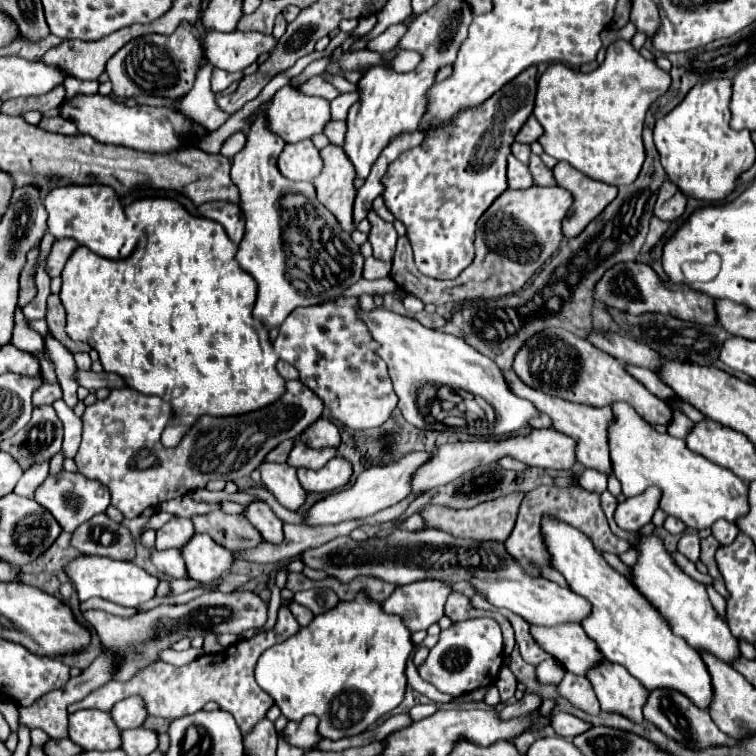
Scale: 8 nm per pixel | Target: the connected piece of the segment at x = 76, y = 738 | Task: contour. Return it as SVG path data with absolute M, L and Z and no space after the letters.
M79 710L69 714L69 740L83 750L119 748L119 728L103 710Z

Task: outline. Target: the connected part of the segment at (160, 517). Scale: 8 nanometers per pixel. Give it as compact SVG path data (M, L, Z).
M157 512L157 514L153 514L149 520L147 520L147 524L143 526L143 532L145 530L159 530L167 520L171 520L173 516L171 514L165 514L165 512Z

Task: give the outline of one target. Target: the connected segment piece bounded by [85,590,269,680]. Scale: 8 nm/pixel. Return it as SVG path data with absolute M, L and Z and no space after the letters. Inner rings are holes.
M205 592L203 596L175 606L157 606L147 612L139 612L131 618L113 616L103 610L87 610L85 622L97 630L105 648L119 654L119 672L115 680L129 680L139 668L157 662L157 652L173 646L183 636L205 636L209 632L241 634L251 628L261 628L267 622L267 602L257 592Z

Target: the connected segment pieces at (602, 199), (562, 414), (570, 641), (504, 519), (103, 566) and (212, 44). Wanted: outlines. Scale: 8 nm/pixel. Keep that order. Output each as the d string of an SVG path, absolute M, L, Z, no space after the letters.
M557 162L557 166L553 168L553 176L557 184L569 190L573 196L571 212L563 220L565 238L573 238L579 232L583 232L583 228L595 216L599 216L599 212L603 212L603 208L617 196L615 186L605 182L595 182L589 176L571 168L567 162Z
M507 372L505 374L511 390L519 396L519 398L527 398L535 404L535 408L543 414L549 414L553 420L553 428L561 434L571 436L577 442L577 462L581 462L585 468L593 468L597 472L603 472L607 476L613 474L611 470L611 460L609 460L609 426L615 422L615 414L611 410L611 406L603 406L603 408L591 408L591 406L583 406L583 404L569 404L567 400L559 400L557 396L547 396L539 390L529 388L527 384L523 384L515 372Z
M561 624L559 628L535 628L531 626L535 642L557 658L565 670L587 676L587 672L603 662L593 638L585 634L579 624Z
M513 492L507 496L501 496L497 500L491 502L483 502L477 504L473 508L451 508L451 506L439 506L439 504L425 504L421 508L421 518L425 522L425 528L435 528L435 530L443 530L449 532L455 538L471 538L477 542L487 542L487 540L497 540L497 542L505 542L507 536L511 534L513 526L515 526L515 518L517 518L517 510L519 504L523 500L523 492Z
M81 556L73 560L67 566L67 574L79 592L79 600L89 600L93 596L99 596L109 602L115 602L121 606L133 606L133 608L149 602L155 596L157 586L161 582L157 576L147 574L143 568L131 562L121 562L113 558L101 558L101 556Z
M207 32L205 54L209 62L227 72L241 72L261 54L271 54L277 48L277 38L261 32Z

